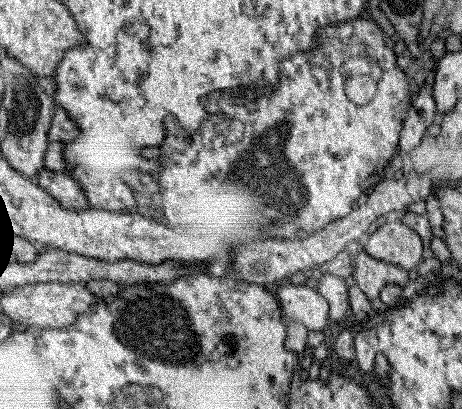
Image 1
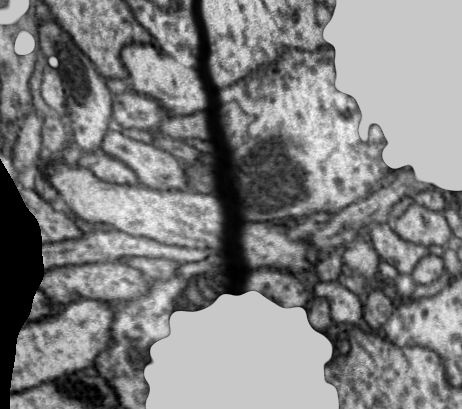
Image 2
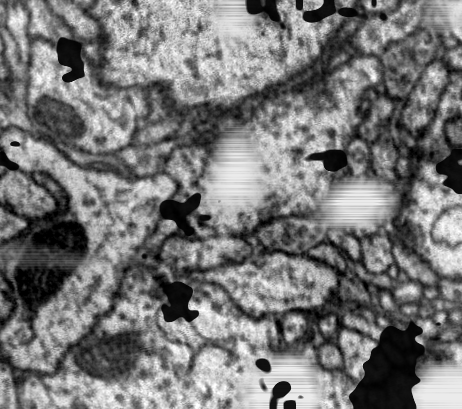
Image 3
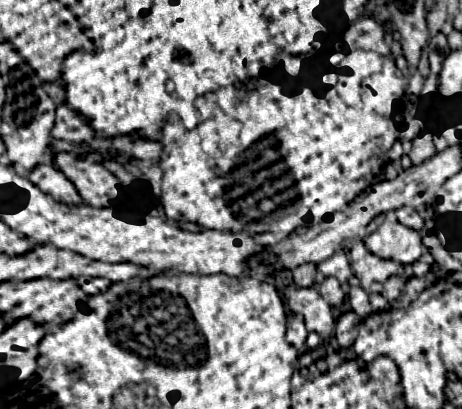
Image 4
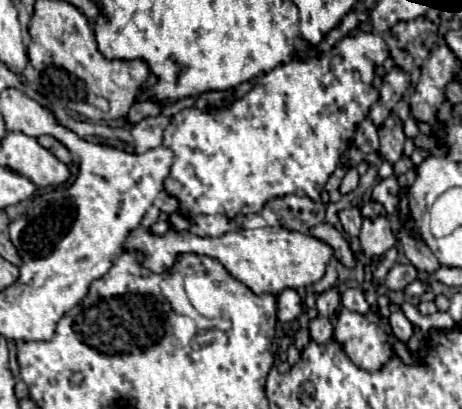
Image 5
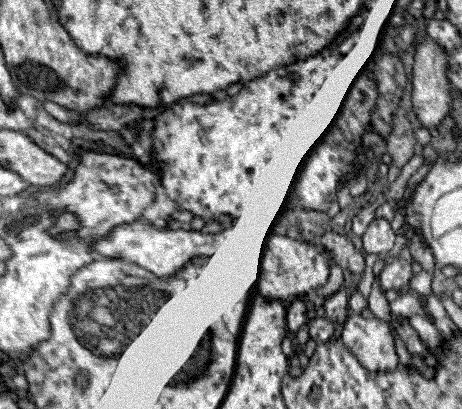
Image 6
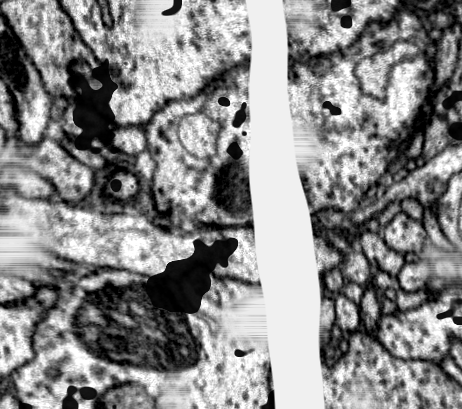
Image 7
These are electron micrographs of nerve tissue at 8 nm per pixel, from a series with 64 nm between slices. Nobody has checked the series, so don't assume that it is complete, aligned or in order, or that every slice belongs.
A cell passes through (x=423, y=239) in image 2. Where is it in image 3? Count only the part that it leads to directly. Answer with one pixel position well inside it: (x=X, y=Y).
(x=377, y=258)

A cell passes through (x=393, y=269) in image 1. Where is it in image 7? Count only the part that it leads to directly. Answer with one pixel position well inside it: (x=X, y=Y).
(x=375, y=249)

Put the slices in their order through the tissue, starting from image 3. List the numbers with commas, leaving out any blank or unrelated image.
3, 5, 6, 7, 2, 4, 1

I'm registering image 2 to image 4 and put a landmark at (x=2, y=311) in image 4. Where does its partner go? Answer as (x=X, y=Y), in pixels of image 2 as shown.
(x=59, y=301)

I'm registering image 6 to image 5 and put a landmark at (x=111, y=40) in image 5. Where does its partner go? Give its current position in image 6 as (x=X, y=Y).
(x=86, y=29)

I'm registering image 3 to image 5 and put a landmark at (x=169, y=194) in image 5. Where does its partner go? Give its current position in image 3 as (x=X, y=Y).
(x=168, y=224)

